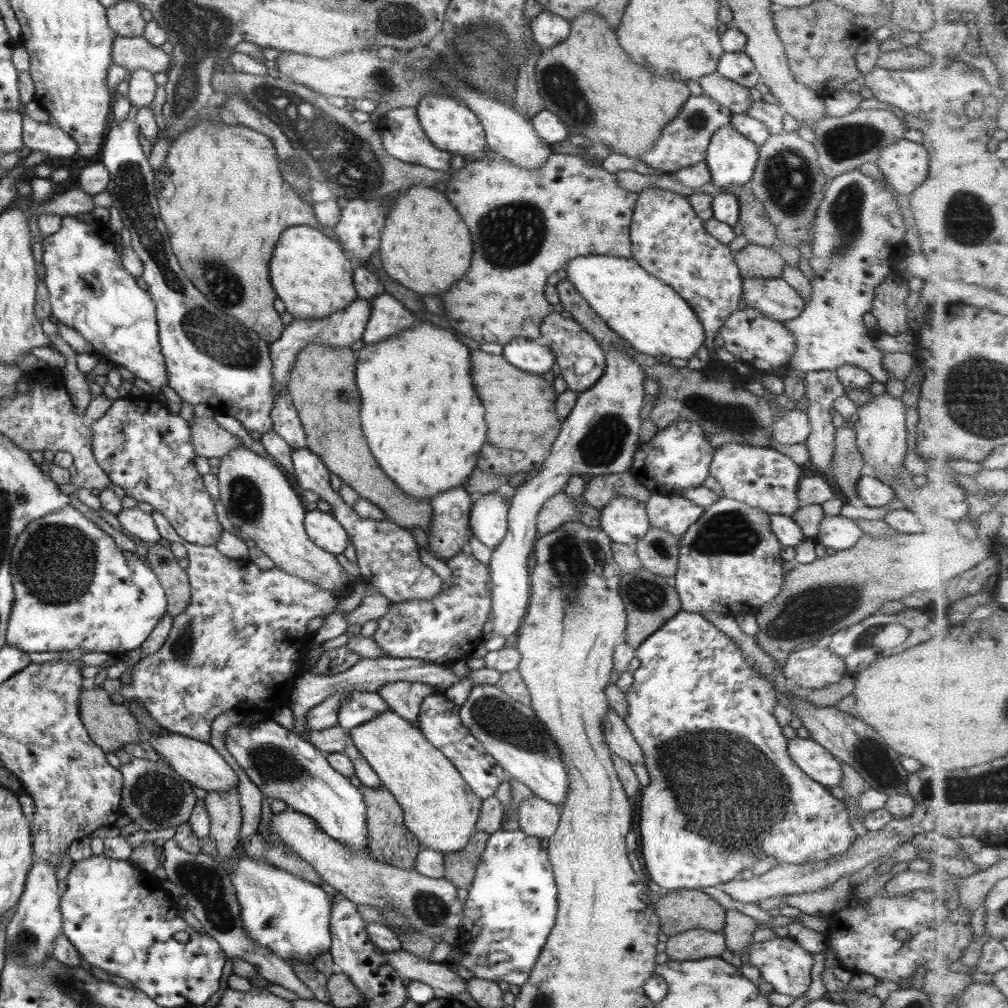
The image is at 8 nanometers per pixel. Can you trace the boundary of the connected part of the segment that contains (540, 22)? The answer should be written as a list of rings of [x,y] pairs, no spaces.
[[[543,10],[531,18],[529,27],[540,51],[563,42],[569,34],[569,22],[565,22],[563,18],[557,18],[555,14],[549,14],[549,12],[545,14]]]

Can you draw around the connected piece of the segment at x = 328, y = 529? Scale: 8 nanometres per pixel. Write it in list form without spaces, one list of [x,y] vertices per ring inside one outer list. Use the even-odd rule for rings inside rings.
[[[318,509],[306,511],[302,526],[309,540],[329,554],[341,554],[347,548],[346,533],[327,512]]]

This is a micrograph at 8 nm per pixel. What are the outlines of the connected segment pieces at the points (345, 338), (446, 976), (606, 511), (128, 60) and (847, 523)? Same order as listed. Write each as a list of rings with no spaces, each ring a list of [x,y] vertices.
[[[357,298],[349,302],[345,308],[333,312],[329,316],[323,316],[317,320],[293,319],[284,325],[279,338],[269,343],[269,358],[271,358],[271,366],[273,366],[271,367],[272,397],[277,397],[282,389],[286,388],[290,371],[293,369],[292,363],[301,347],[305,347],[307,343],[317,343],[317,345],[325,345],[325,347],[349,347],[352,342],[361,340],[367,318],[369,318],[369,301]]]
[[[376,948],[376,952],[380,952],[385,957],[385,961],[393,967],[393,971],[402,978],[426,984],[437,990],[444,990],[448,998],[459,992],[465,992],[466,980],[460,978],[441,962],[420,959],[403,950],[383,953]]]
[[[617,496],[609,500],[600,512],[600,530],[615,543],[633,545],[648,530],[644,505],[633,498]]]
[[[116,35],[113,38],[111,64],[123,67],[129,74],[137,69],[145,69],[151,74],[166,73],[171,57],[159,47],[150,46],[142,36],[129,38]]]
[[[841,515],[829,516],[819,522],[819,529],[814,538],[815,544],[821,544],[824,548],[833,548],[835,551],[847,550],[863,535],[855,522]]]

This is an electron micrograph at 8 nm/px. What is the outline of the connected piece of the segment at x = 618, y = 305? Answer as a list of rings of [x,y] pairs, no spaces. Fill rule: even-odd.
[[[603,254],[575,256],[568,260],[566,279],[577,289],[599,318],[631,348],[646,356],[689,360],[697,348],[709,343],[703,325],[689,305],[671,287],[647,274],[632,258]]]

